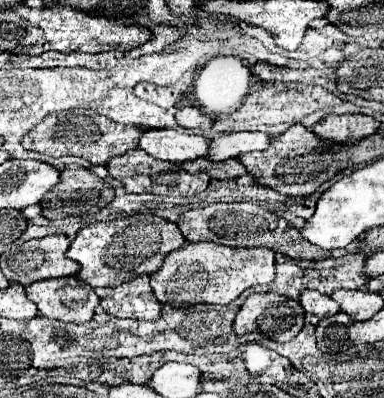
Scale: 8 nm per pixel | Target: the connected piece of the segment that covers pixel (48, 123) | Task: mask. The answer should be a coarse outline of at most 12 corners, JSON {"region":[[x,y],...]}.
{"region":[[92,110],[44,116],[26,150],[104,164],[144,130]]}

